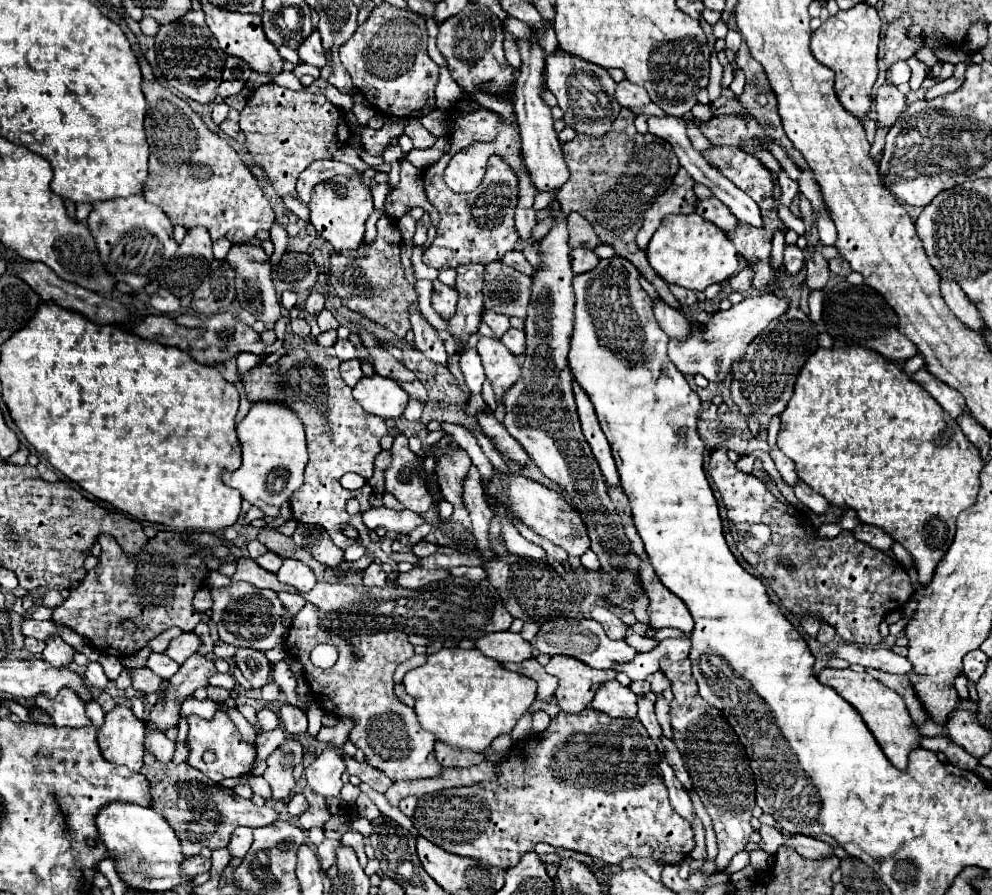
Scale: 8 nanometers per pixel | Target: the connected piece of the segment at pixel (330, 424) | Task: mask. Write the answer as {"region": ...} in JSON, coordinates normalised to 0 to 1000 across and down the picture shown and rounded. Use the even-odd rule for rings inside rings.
{"region":[[[291,391],[277,407],[263,404],[261,409],[249,413],[243,420],[243,429],[251,449],[281,449],[293,456],[307,474],[311,516],[307,523],[305,543],[291,559],[295,579],[299,583],[303,581],[305,585],[326,588],[334,597],[334,603],[346,615],[356,608],[372,612],[372,590],[366,585],[364,577],[352,577],[348,572],[348,561],[352,559],[352,554],[358,554],[364,561],[366,570],[372,570],[372,556],[376,552],[376,545],[370,539],[362,547],[348,547],[342,534],[348,527],[360,527],[368,536],[376,532],[378,509],[384,505],[382,492],[390,485],[390,474],[386,467],[374,465],[362,454],[362,449],[356,445],[356,436],[346,427],[342,418],[342,407],[344,402],[340,398]],[[348,588],[360,590],[362,601],[350,601],[346,597]]]}

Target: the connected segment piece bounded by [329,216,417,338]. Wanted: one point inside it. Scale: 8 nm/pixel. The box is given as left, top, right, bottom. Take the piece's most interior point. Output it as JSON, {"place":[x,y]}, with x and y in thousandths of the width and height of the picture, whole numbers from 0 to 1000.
{"place":[373,313]}

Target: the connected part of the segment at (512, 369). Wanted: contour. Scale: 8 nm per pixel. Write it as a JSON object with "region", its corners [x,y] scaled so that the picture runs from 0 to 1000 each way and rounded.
{"region":[[[483,375],[481,393],[487,400],[487,411],[489,411],[491,422],[497,429],[499,442],[505,445],[507,438],[515,429],[519,429],[519,425],[523,425],[525,411],[523,411],[521,400],[515,393],[511,393],[511,389],[505,380],[491,378],[491,375]]]}

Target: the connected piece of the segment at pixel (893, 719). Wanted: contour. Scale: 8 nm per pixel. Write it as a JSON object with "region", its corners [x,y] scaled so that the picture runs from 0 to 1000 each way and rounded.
{"region":[[[832,746],[828,753],[824,753],[824,758],[826,758],[828,764],[840,769],[848,780],[852,780],[868,798],[870,807],[880,818],[882,827],[886,829],[886,834],[892,840],[892,845],[896,847],[896,851],[902,858],[912,860],[914,854],[916,854],[918,838],[926,836],[928,820],[924,818],[924,811],[920,809],[910,780],[904,773],[898,773],[892,764],[886,764],[886,760],[882,760],[880,755],[866,753],[866,751],[860,751],[856,746],[854,749]]]}

